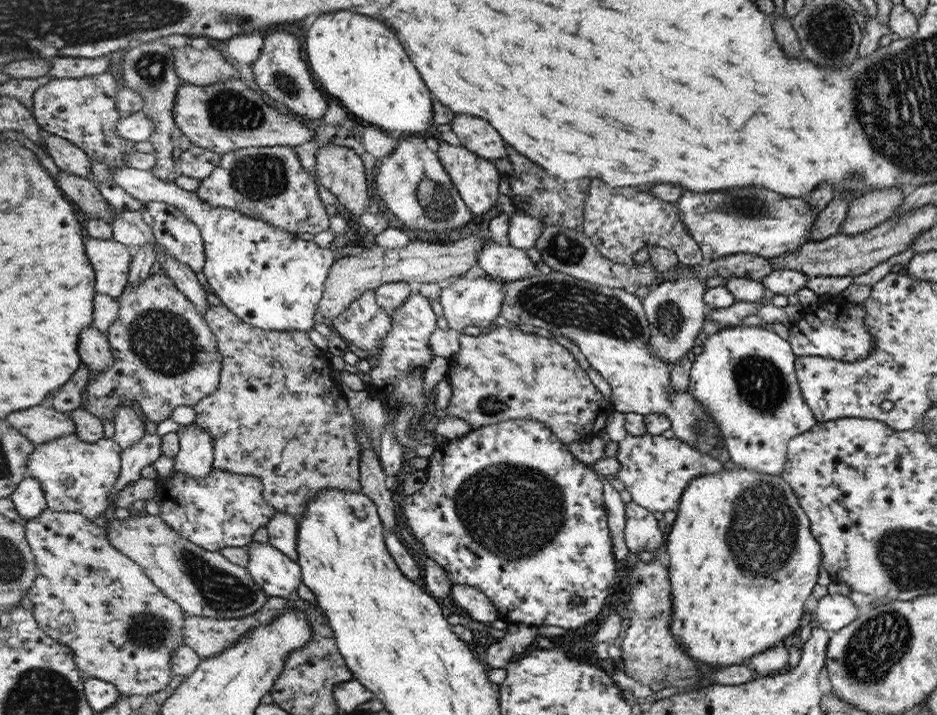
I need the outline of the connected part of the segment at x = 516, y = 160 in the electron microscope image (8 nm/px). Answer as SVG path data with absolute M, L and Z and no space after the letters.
M512 146L508 147L508 160L513 164L513 172L508 175L511 202L520 210L526 209L527 214L539 218L544 226L561 226L575 229L583 224L583 208L589 193L590 180L582 178L572 182L560 181L548 174L546 168L530 162L526 156L516 152Z

